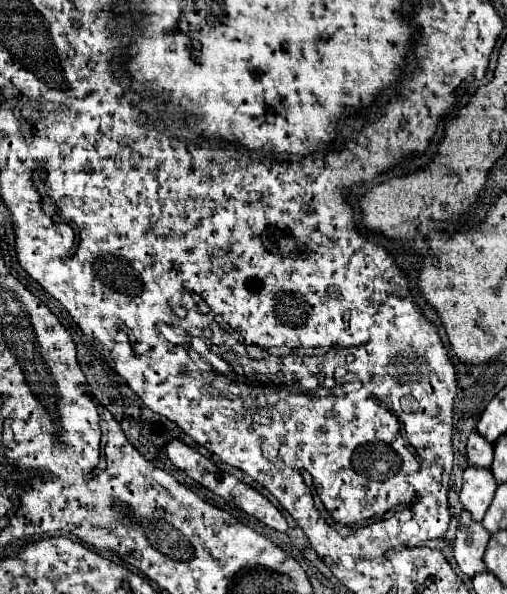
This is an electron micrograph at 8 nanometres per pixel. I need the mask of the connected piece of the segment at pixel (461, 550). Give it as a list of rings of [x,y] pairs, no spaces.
[[[469,512],[461,514],[453,556],[459,564],[459,568],[463,570],[463,574],[467,574],[469,578],[487,570],[485,562],[483,562],[483,554],[485,554],[489,538],[491,538],[491,534],[485,532],[481,522],[475,522],[469,516]]]

